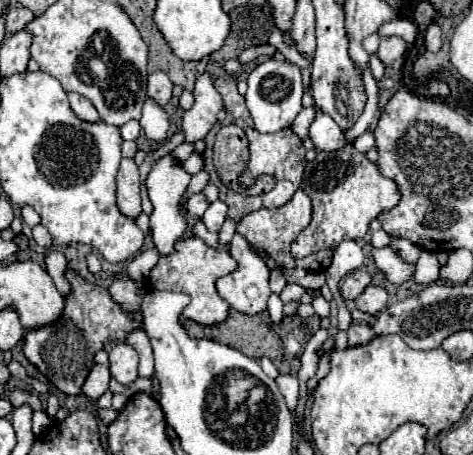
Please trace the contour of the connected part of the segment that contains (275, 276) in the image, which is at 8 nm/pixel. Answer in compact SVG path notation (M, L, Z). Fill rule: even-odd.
M278 268L270 272L269 286L271 291L276 294L279 294L286 286L286 280Z

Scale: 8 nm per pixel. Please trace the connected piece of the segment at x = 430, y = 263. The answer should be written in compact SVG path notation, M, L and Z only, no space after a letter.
M422 250L418 262L416 262L416 270L414 270L414 280L420 284L432 284L438 280L438 270L440 264L436 260L436 254Z

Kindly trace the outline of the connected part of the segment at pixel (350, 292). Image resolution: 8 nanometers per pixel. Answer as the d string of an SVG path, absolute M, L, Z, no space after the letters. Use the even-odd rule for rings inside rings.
M358 268L346 278L346 282L342 286L342 298L344 300L356 300L364 292L364 288L370 284L372 284L372 274L364 268Z

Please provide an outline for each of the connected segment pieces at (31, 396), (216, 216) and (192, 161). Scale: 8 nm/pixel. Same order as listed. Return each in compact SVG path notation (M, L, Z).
M16 388L10 390L10 404L12 404L14 408L30 406L32 410L42 410L42 404L40 404L40 400L38 400L38 394L34 394L34 392L24 392L24 390L16 390Z
M216 200L208 206L208 210L204 212L202 216L202 222L206 224L206 228L210 232L218 232L226 220L226 212L228 212L228 206L222 202L222 200Z
M192 152L192 156L184 162L184 168L188 168L188 172L196 174L204 168L204 154L202 152Z

